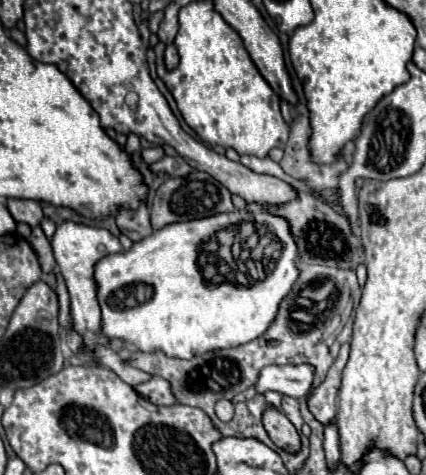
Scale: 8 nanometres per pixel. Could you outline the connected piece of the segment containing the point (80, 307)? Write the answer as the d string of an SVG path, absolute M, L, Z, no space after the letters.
M64 220L54 236L52 236L52 250L54 250L54 258L56 264L60 266L60 272L64 276L68 294L70 294L70 308L72 308L72 320L76 330L84 336L86 348L94 348L100 340L100 306L96 300L96 280L94 280L94 264L108 256L108 254L116 254L122 250L118 238L114 234L110 234L106 228L96 228L84 222L74 222L74 220Z

